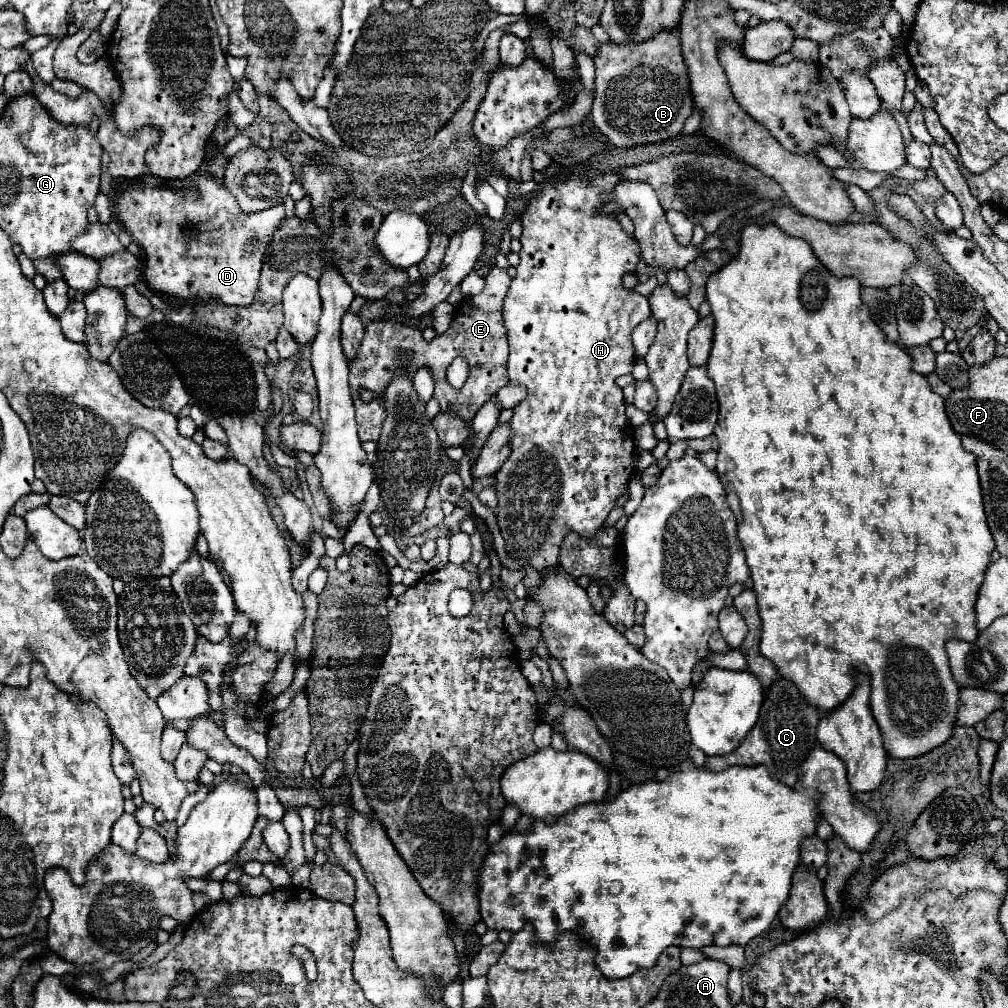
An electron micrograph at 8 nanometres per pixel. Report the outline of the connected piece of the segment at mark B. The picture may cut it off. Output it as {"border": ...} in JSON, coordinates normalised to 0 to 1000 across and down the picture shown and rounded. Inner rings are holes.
{"border":[[[655,32],[643,42],[623,46],[597,44],[589,65],[591,99],[587,121],[609,145],[625,147],[673,135],[679,119],[688,109],[673,32]]]}

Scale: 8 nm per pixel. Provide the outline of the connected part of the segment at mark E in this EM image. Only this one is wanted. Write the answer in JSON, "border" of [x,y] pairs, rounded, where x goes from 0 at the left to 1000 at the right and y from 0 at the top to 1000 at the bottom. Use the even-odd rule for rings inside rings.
{"border":[[[490,264],[486,272],[482,274],[482,284],[476,292],[468,294],[466,298],[458,300],[454,306],[454,312],[450,313],[446,327],[442,333],[433,333],[429,339],[423,339],[417,333],[417,327],[409,327],[407,323],[401,321],[391,321],[391,319],[367,319],[363,323],[363,331],[357,343],[357,351],[353,357],[347,359],[347,387],[351,395],[351,405],[353,405],[353,419],[355,419],[355,433],[359,438],[369,437],[375,438],[379,419],[381,419],[381,405],[379,397],[367,397],[361,399],[357,395],[357,387],[367,387],[373,391],[381,389],[381,383],[389,377],[389,367],[393,367],[393,355],[397,349],[407,351],[409,363],[405,363],[405,371],[413,371],[417,363],[425,363],[431,371],[433,377],[433,387],[431,395],[437,399],[437,407],[444,407],[466,419],[474,405],[490,393],[498,383],[504,381],[504,369],[502,369],[502,357],[504,357],[504,335],[502,335],[502,325],[498,319],[498,302],[504,292],[508,276],[504,274],[502,268]],[[460,353],[466,357],[466,375],[460,381],[460,385],[450,387],[442,379],[442,365],[448,361],[450,355]]]}

